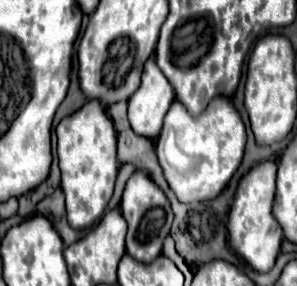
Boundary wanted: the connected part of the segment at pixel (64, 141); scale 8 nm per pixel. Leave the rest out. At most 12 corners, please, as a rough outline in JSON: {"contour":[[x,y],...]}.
{"contour":[[98,100],[56,126],[72,228],[112,198],[116,132]]}

